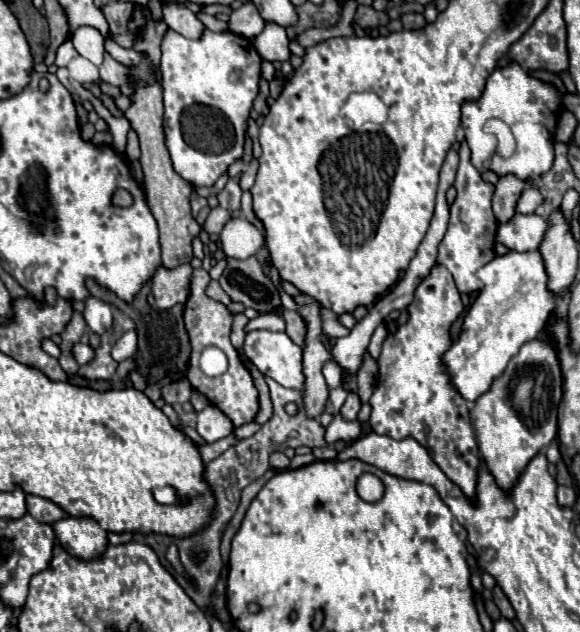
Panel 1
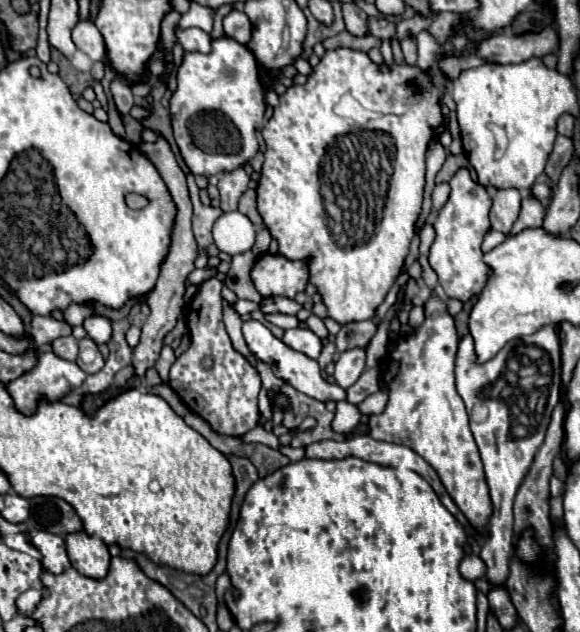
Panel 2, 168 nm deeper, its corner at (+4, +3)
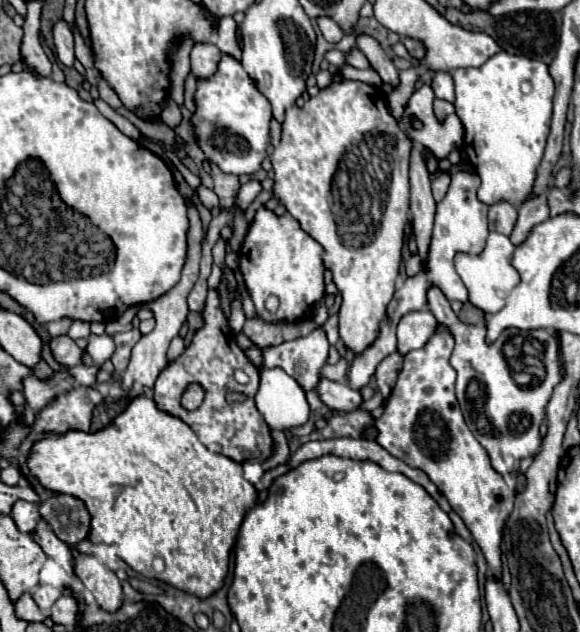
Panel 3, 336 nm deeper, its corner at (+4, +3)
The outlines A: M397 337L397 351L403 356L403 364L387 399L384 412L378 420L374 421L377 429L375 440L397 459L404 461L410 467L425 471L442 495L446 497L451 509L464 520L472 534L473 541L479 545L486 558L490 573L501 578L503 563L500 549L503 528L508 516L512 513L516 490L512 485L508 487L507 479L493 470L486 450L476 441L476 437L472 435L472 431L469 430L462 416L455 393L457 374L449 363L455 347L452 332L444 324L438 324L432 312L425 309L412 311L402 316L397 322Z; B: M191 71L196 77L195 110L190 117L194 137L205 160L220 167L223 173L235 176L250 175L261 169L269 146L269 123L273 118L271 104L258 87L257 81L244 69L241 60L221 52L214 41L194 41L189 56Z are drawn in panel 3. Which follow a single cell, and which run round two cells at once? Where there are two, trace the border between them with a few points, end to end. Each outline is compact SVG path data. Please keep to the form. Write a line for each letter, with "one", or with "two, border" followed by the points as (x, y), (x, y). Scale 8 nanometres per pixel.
A: two, border (437, 323), (435, 330), (419, 348), (410, 350), (402, 355)
B: two, border (221, 52), (215, 70), (207, 76), (196, 78)

